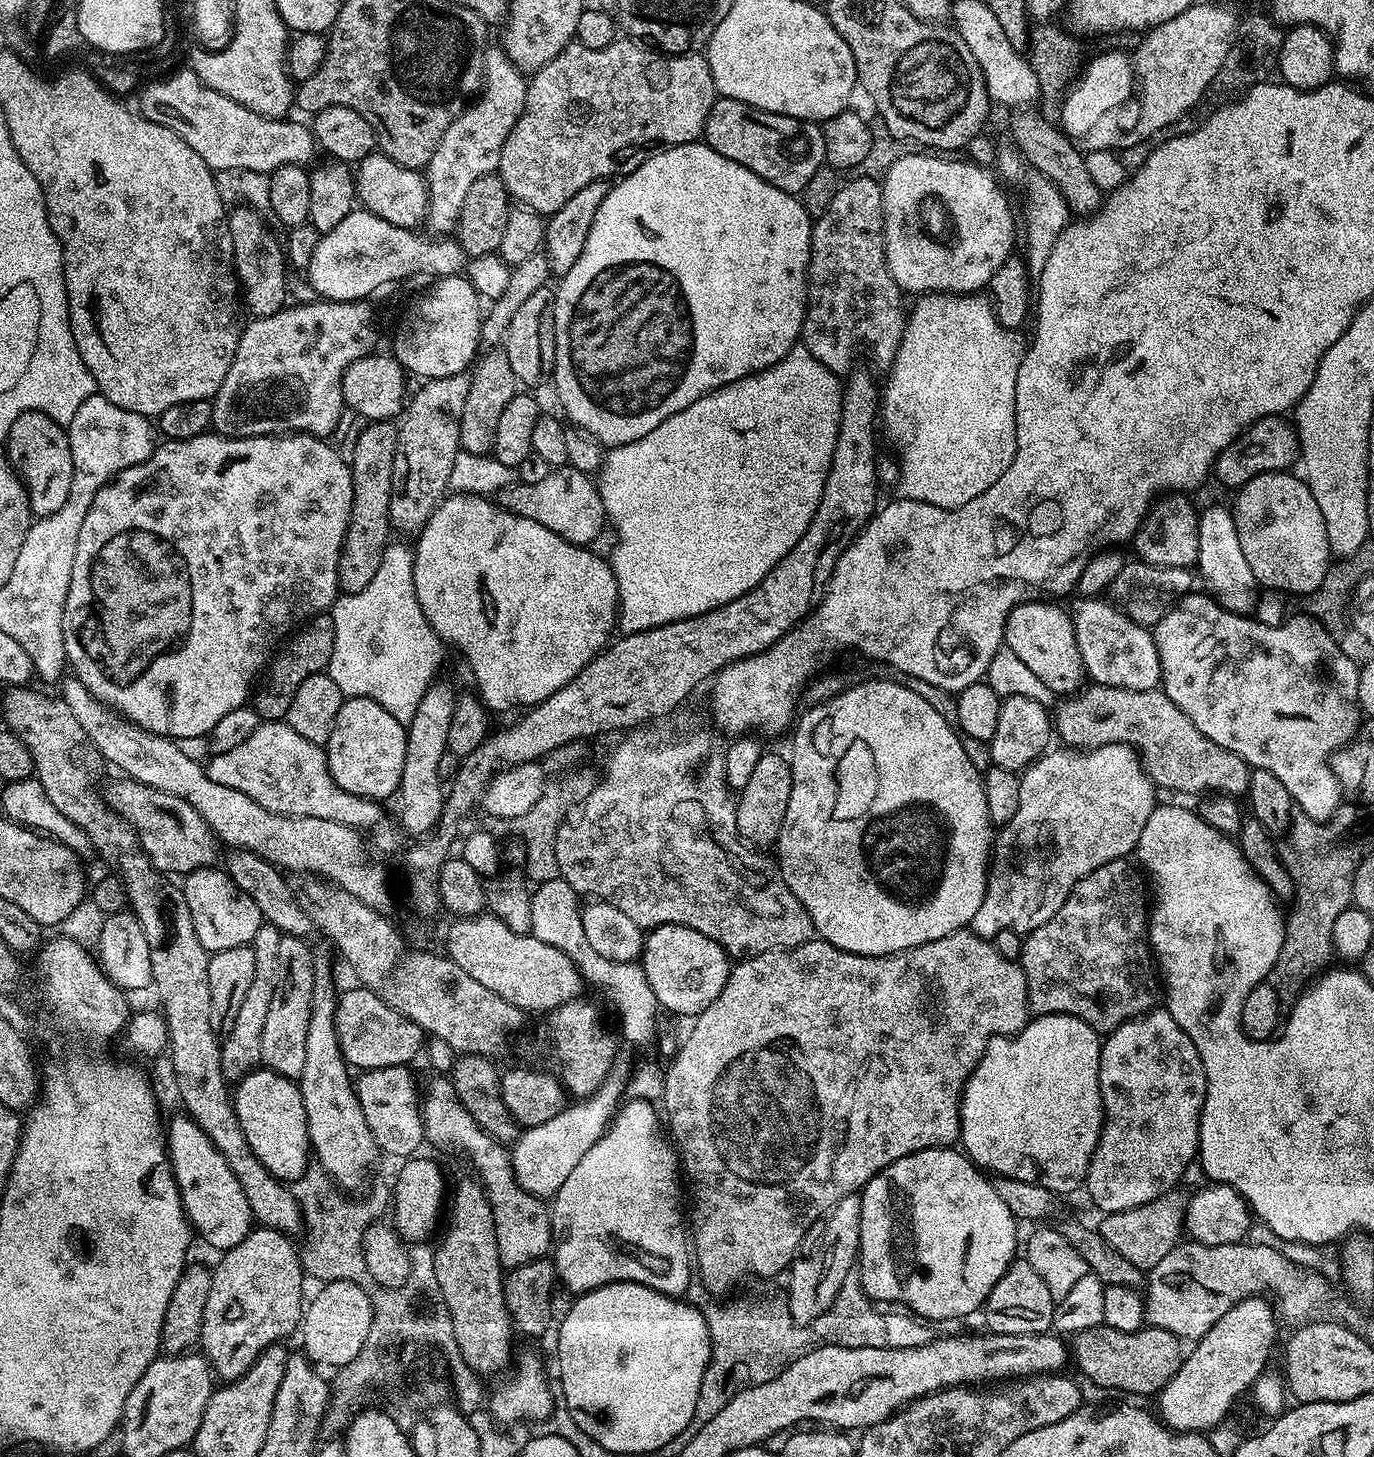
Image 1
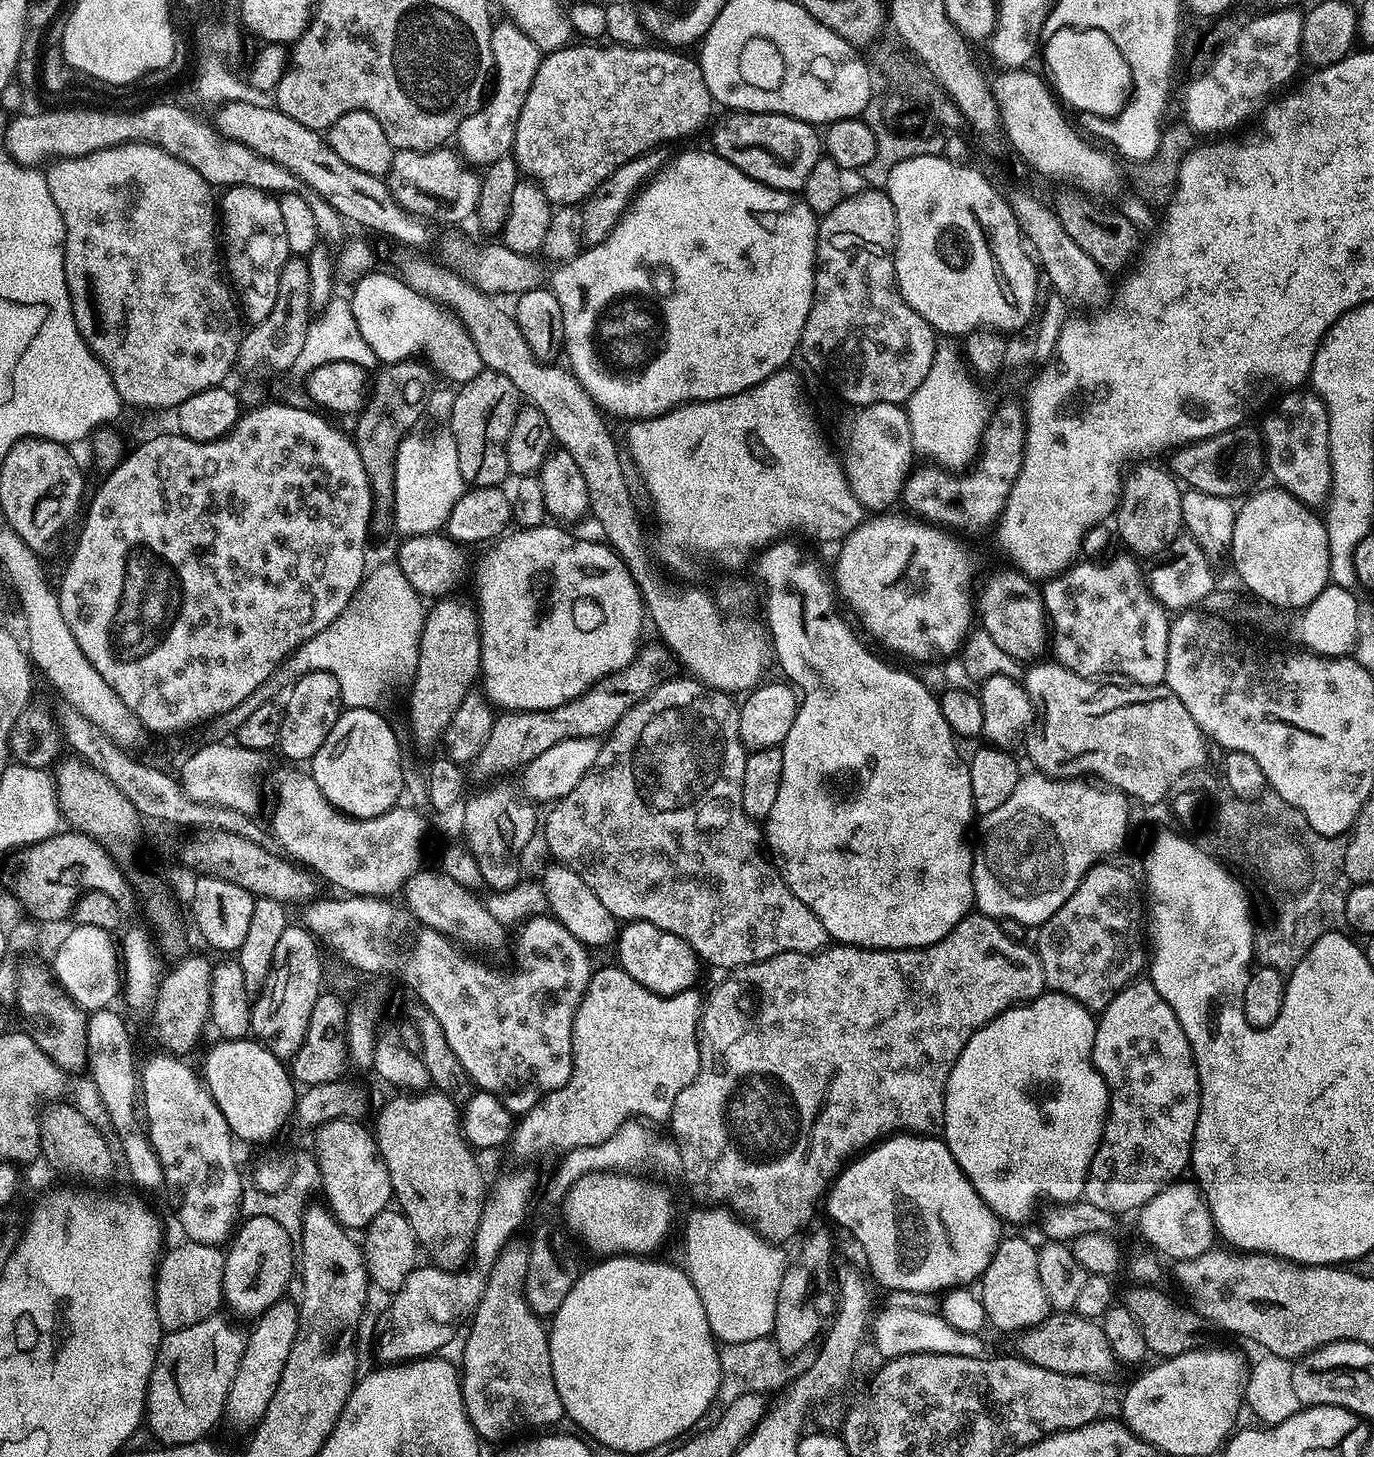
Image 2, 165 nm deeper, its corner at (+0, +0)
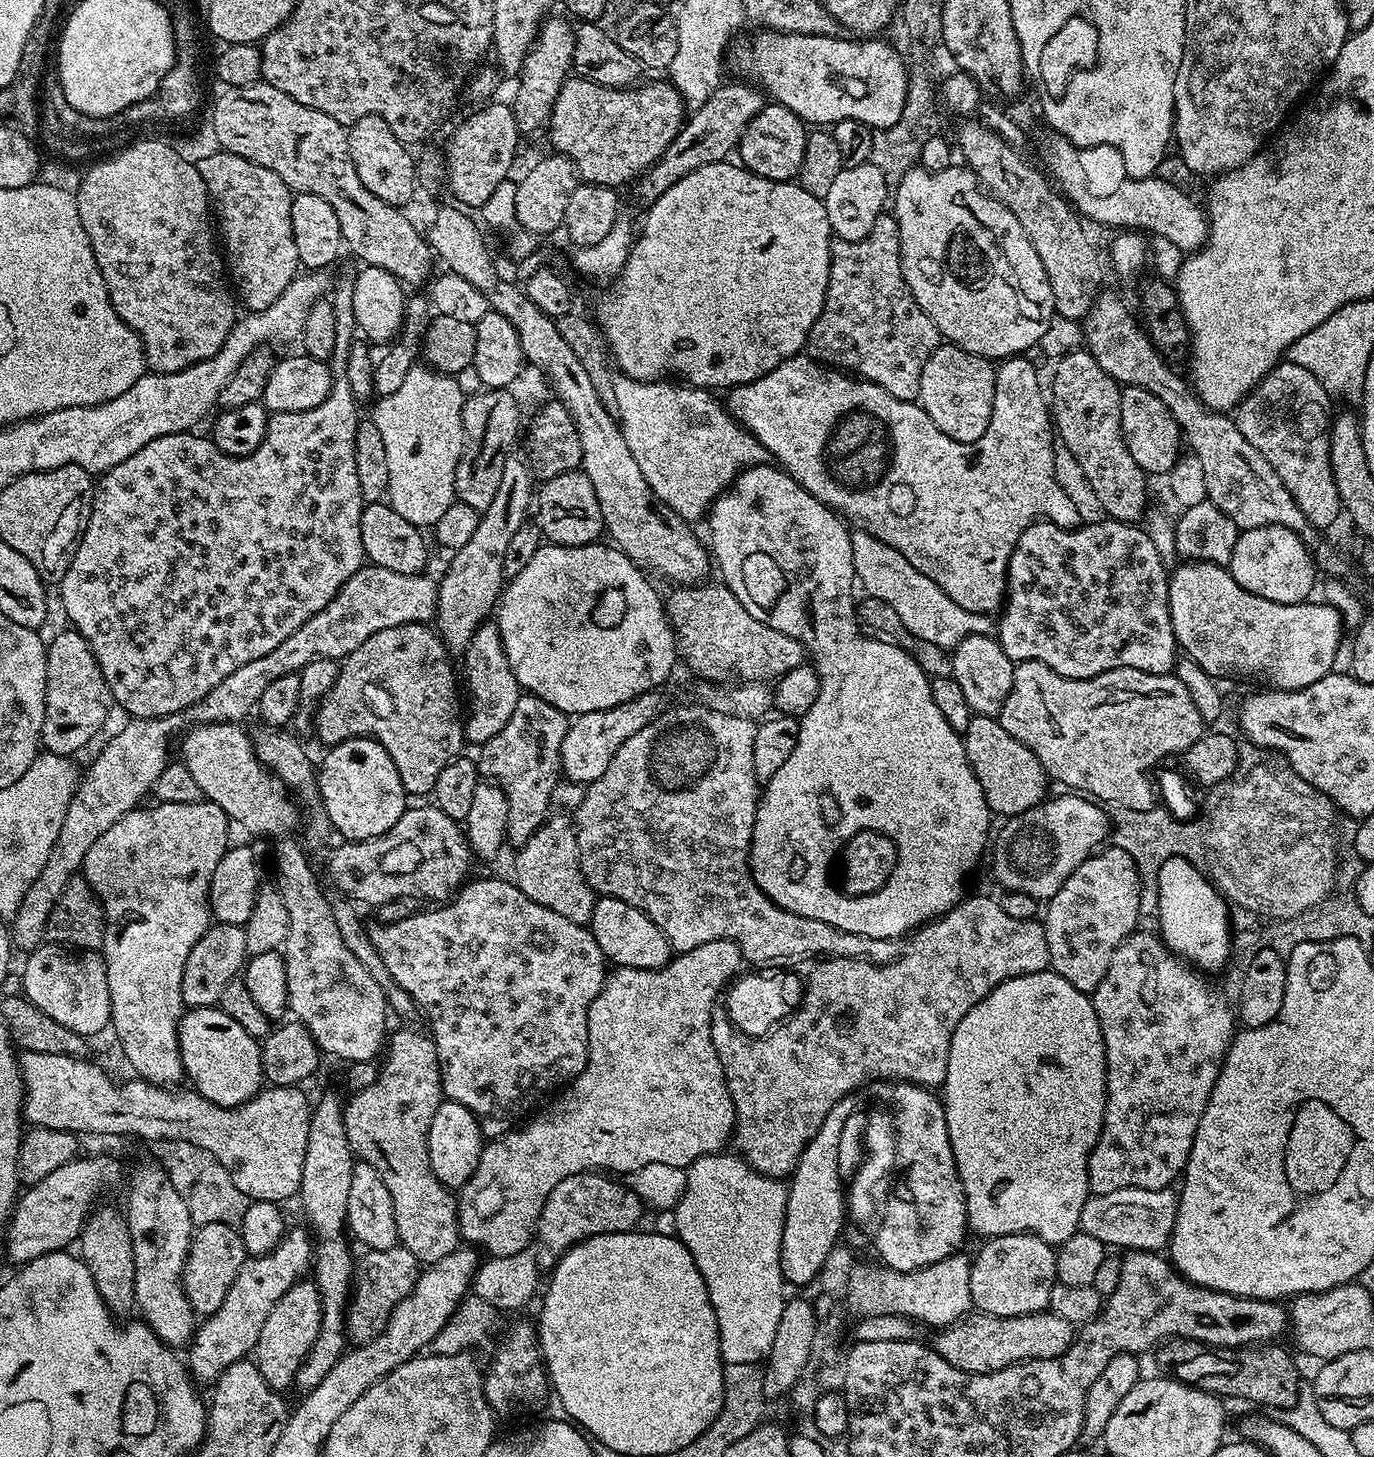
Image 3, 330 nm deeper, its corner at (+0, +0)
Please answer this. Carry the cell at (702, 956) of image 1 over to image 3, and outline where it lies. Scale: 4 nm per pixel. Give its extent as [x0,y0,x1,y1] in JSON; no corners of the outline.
[590,896,674,968]

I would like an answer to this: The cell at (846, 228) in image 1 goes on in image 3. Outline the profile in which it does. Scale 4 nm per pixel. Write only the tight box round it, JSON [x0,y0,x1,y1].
[807,214,942,402]

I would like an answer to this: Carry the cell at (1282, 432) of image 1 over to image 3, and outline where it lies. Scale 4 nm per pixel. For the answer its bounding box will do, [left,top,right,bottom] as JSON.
[1120,387,1182,477]

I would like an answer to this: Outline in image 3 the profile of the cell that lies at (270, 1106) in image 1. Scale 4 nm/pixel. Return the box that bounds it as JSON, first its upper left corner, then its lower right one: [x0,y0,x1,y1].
[176,1006,265,1108]

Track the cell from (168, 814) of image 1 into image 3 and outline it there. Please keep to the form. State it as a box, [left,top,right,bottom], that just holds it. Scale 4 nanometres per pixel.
[324,806,472,906]

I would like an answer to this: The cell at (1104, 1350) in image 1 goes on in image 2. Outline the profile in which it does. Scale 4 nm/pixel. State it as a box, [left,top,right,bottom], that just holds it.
[1015,1312,1114,1378]

